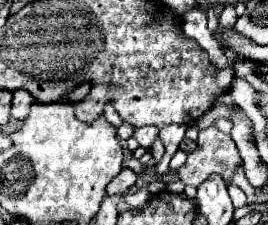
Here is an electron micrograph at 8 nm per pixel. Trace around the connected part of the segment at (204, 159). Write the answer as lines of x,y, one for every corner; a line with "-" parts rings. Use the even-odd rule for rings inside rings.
210,126
200,130
196,144
196,150
186,158
186,164
178,168
180,180
188,186
200,186
210,174
220,174
226,184
230,184
234,170
242,164
232,137

